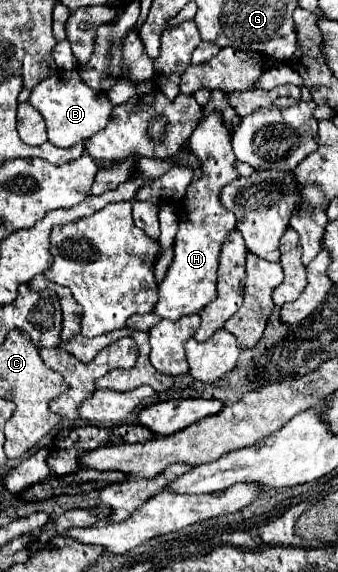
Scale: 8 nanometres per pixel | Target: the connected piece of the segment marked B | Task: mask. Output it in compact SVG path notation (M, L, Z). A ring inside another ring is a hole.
M76 69L58 71L52 77L40 81L40 85L32 89L28 103L34 109L38 109L40 115L44 117L46 129L50 133L50 143L56 147L70 147L92 137L94 133L106 127L112 113L112 105L106 99L106 95L100 91L92 91L88 85L84 85Z

